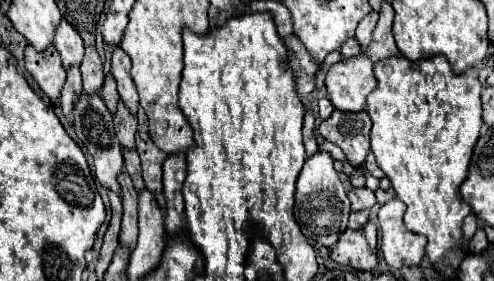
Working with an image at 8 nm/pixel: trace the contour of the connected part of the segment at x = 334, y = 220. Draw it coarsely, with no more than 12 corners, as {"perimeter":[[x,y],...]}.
{"perimeter":[[327,152],[309,156],[295,190],[305,238],[333,250],[351,206]]}

